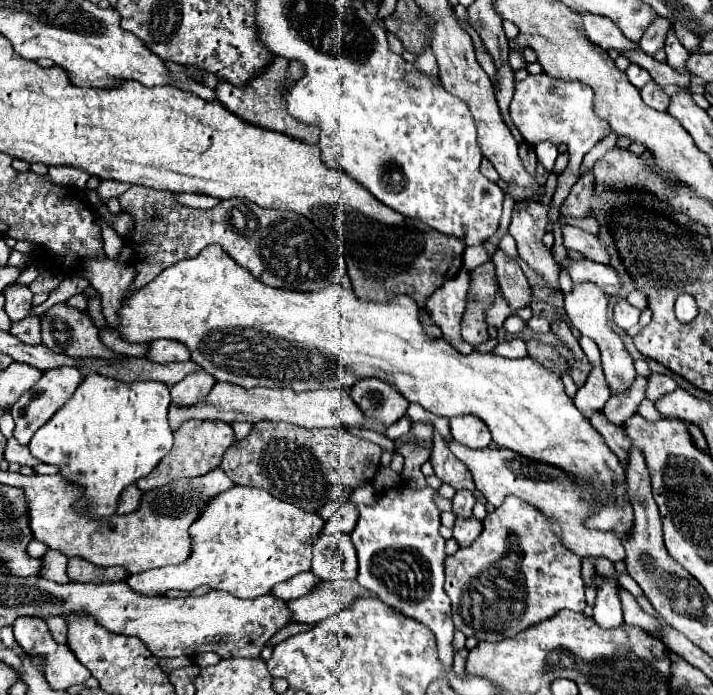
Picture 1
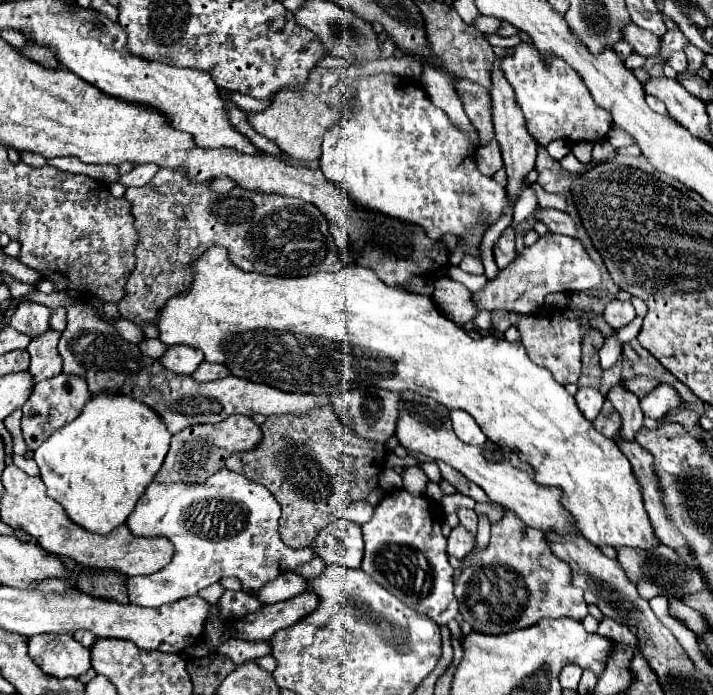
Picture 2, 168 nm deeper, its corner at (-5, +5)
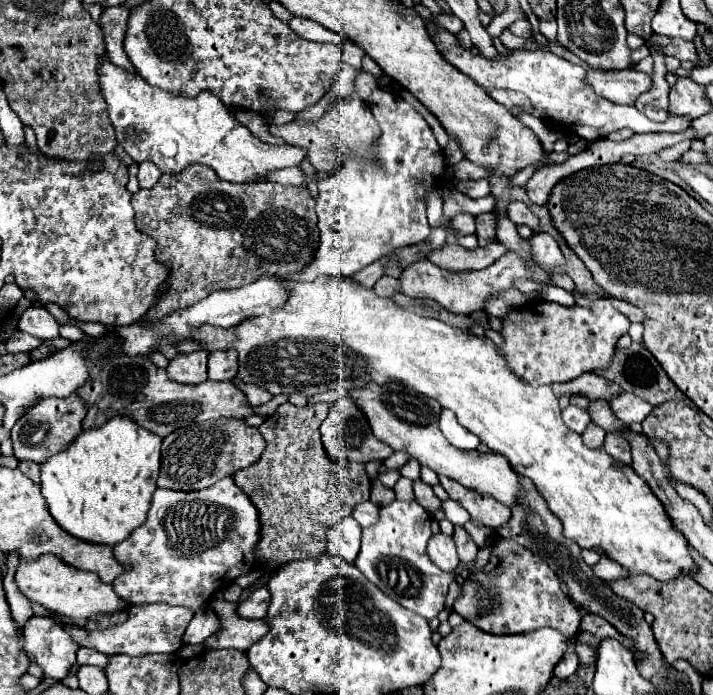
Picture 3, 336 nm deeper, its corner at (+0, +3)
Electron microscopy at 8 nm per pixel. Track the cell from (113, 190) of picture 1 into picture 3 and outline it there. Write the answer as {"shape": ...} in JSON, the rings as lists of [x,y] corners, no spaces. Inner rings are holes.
{"shape":[[[142,162],[138,164],[138,182],[140,182],[140,188],[152,188],[158,178],[160,178],[160,168],[156,164],[150,164],[150,162]]]}

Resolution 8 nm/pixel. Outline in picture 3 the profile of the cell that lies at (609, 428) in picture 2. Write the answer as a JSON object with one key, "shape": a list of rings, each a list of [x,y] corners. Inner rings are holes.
{"shape":[[[590,422],[588,428],[586,428],[586,432],[582,432],[584,444],[590,446],[590,448],[598,448],[598,446],[602,446],[604,436],[606,436],[606,432],[602,432],[602,428],[598,428],[594,422]]]}

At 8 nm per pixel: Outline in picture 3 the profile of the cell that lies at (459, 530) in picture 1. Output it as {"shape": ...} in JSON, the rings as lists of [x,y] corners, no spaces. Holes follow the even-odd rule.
{"shape":[[[436,534],[430,538],[428,556],[444,572],[452,572],[460,564],[456,544],[454,544],[452,536],[446,536],[446,534]]]}

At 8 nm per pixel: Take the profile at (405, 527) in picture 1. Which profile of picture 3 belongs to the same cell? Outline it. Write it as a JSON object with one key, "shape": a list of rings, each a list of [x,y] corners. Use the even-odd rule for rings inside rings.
{"shape":[[[394,500],[380,508],[380,518],[376,524],[362,528],[362,548],[354,564],[362,574],[380,588],[386,596],[396,600],[408,610],[432,620],[444,610],[444,600],[448,586],[456,580],[452,572],[442,572],[426,554],[426,544],[432,538],[430,516],[416,502]]]}

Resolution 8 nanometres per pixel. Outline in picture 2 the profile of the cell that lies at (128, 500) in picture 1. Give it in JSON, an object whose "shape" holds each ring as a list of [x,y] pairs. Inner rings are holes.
{"shape":[[[227,468],[201,484],[153,482],[135,506],[127,526],[135,536],[143,536],[143,530],[147,536],[165,536],[173,542],[175,554],[163,570],[125,580],[129,602],[157,608],[193,596],[227,576],[237,576],[245,592],[257,594],[265,582],[275,580],[281,572],[291,572],[313,556],[313,548],[291,550],[283,544],[277,536],[279,516],[281,506],[267,488]]]}

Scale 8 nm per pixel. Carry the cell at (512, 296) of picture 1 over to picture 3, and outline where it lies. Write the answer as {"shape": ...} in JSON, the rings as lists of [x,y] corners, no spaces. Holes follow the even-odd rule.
{"shape":[[[488,212],[488,214],[476,216],[476,236],[478,236],[480,246],[490,246],[490,244],[498,242],[496,226],[498,226],[496,212]]]}

